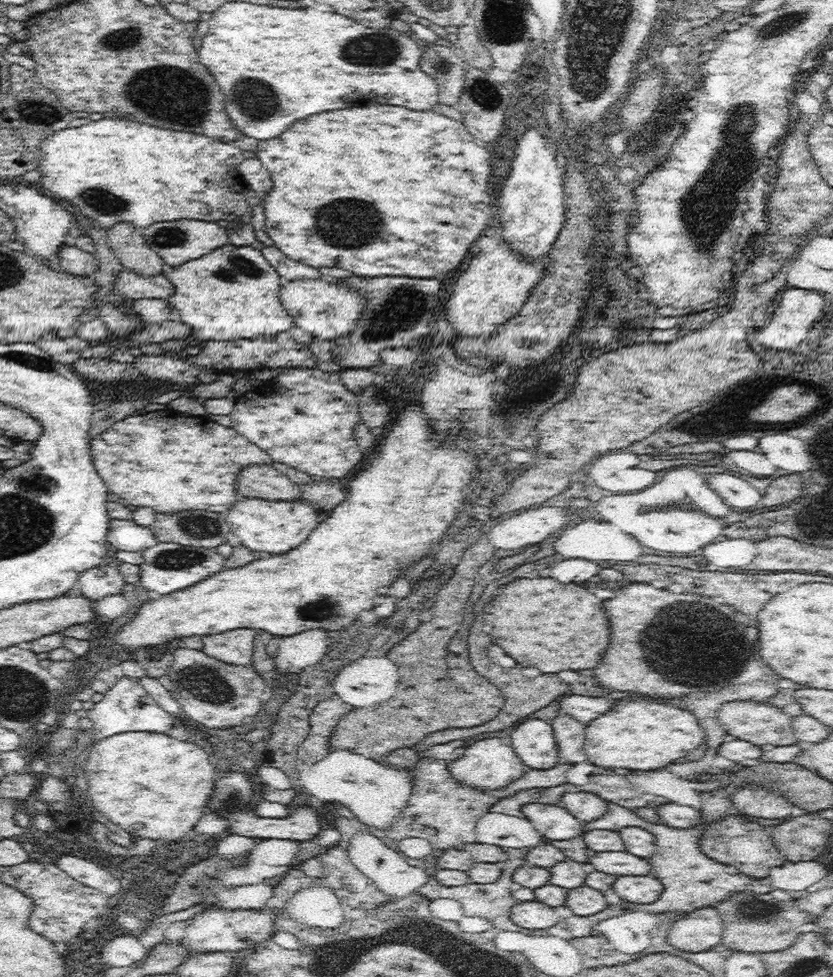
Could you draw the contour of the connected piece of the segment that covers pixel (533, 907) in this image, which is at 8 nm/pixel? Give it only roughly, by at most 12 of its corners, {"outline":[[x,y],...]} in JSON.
{"outline":[[520,902],[510,910],[515,925],[547,929],[561,918],[542,902]]}

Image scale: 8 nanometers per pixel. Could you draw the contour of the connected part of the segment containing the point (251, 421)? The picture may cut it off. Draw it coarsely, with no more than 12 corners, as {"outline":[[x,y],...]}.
{"outline":[[290,368],[243,394],[236,431],[314,478],[364,459],[359,398]]}

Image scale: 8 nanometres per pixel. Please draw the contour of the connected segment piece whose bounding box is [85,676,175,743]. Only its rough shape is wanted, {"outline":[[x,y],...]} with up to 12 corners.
{"outline":[[122,677],[89,705],[98,742],[120,732],[166,732],[173,715],[139,679]]}

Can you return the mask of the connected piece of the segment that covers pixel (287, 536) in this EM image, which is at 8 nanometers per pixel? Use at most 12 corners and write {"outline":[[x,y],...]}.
{"outline":[[243,498],[225,513],[241,544],[286,554],[322,522],[307,501]]}

